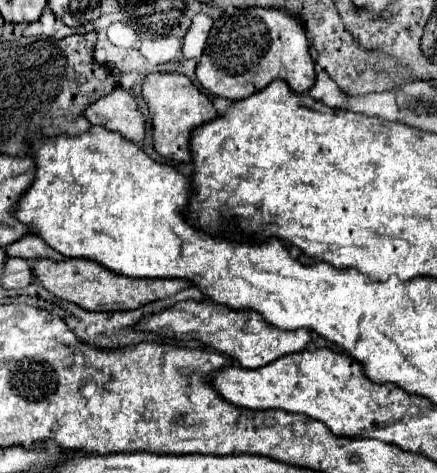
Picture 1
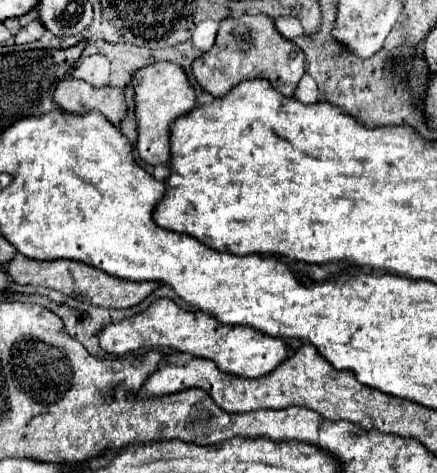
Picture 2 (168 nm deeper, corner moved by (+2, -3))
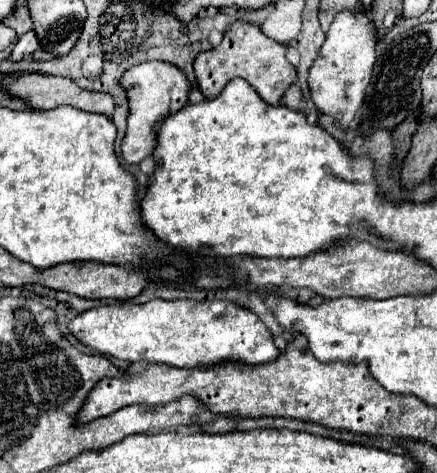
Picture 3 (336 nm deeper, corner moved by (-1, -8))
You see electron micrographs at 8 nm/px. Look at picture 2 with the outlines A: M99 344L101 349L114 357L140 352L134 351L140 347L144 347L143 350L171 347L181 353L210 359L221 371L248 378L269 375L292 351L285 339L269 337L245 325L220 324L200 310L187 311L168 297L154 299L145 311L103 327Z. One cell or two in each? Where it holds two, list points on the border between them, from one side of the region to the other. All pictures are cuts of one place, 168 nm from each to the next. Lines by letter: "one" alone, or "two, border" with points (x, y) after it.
A: one

